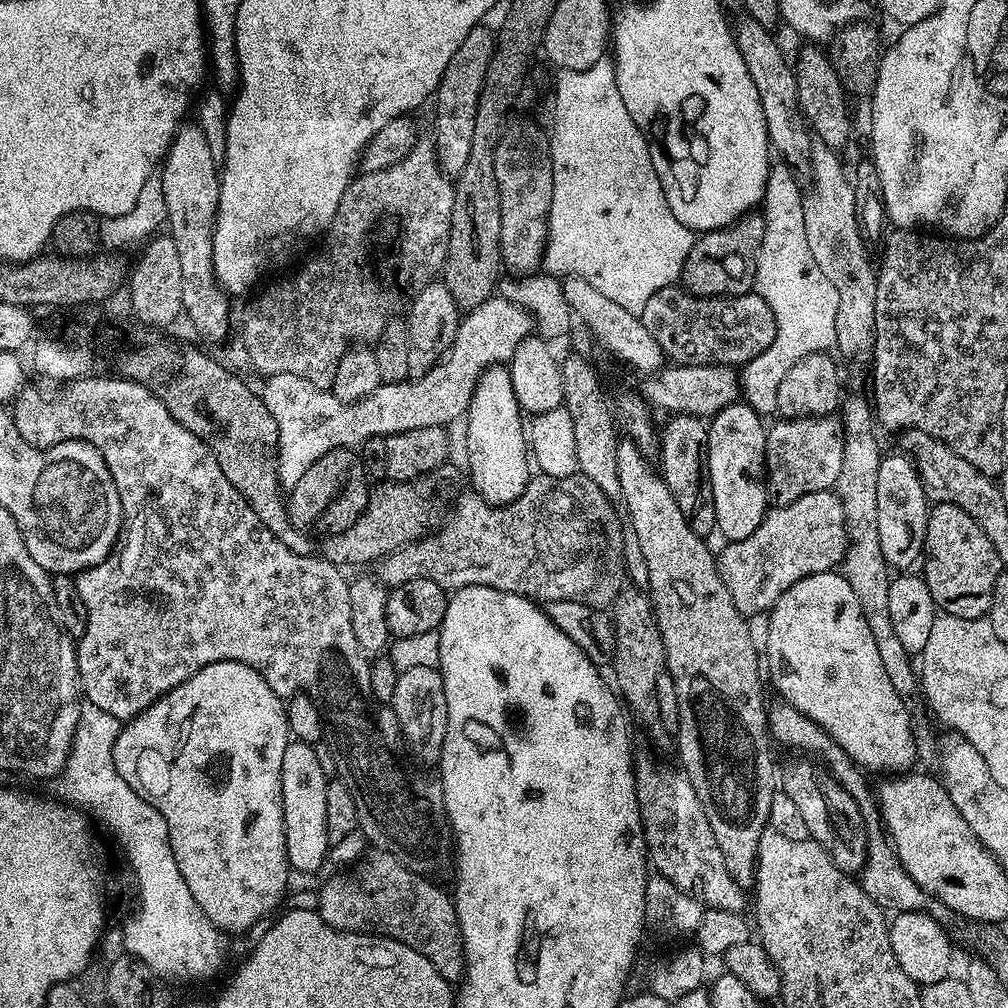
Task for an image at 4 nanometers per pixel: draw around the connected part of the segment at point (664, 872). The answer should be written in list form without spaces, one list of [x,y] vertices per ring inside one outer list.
[[[637,755],[634,771],[640,821],[651,867],[679,888],[695,890],[708,908],[743,913],[745,889],[740,888],[726,870],[726,858],[722,858],[722,850],[718,850],[718,838],[714,838],[714,830],[710,830],[710,822],[706,822],[706,810],[702,810],[690,778],[679,767],[659,764],[652,756]]]

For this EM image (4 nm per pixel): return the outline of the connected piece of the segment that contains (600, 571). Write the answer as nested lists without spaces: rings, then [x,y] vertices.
[[[533,475],[526,490],[522,490],[520,497],[509,504],[487,504],[479,492],[467,491],[455,497],[456,520],[441,523],[434,534],[411,540],[379,561],[378,576],[385,585],[395,586],[414,578],[426,578],[430,582],[438,582],[438,586],[446,590],[470,585],[490,586],[494,590],[527,596],[537,602],[584,600],[615,574],[616,567],[621,567],[625,534],[625,529],[620,528],[621,513],[618,508],[616,513],[614,500],[588,477],[584,480],[564,478],[564,484],[552,484],[550,476]]]

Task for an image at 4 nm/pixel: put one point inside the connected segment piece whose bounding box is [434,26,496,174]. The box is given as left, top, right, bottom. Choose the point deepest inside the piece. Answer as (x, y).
(456, 98)

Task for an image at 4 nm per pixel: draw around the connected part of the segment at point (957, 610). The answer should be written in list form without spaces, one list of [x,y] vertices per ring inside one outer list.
[[[933,503],[922,553],[922,578],[934,598],[937,609],[945,616],[983,620],[990,610],[994,582],[1000,577],[1002,561],[978,522],[956,505]]]

